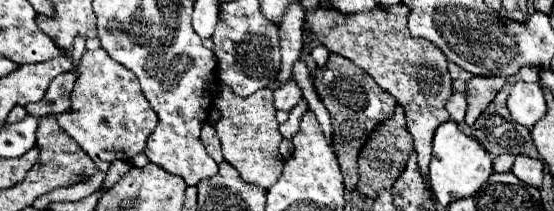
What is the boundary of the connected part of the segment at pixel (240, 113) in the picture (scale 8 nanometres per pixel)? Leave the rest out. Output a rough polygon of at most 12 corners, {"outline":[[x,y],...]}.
{"outline":[[222,86],[214,128],[224,160],[268,190],[284,158],[272,90]]}

